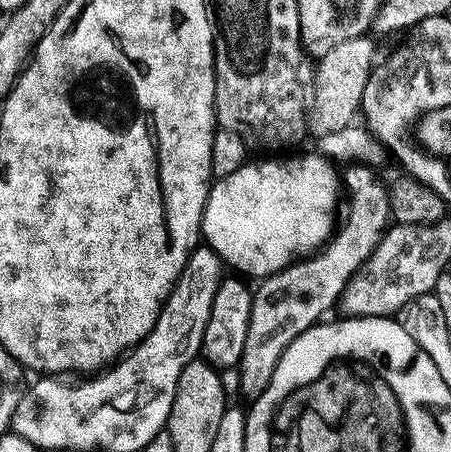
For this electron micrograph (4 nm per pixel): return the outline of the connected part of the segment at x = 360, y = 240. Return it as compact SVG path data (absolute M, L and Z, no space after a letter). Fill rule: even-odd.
M361 210L349 218L349 234L345 234L345 242L334 235L337 242L330 237L319 252L304 260L298 260L285 267L277 274L270 274L256 287L251 316L247 324L247 344L243 344L243 356L239 363L241 370L241 390L255 400L271 384L271 376L277 367L277 361L283 352L300 334L318 325L329 309L336 307L345 292L345 285L353 279L353 275L365 265L372 256L373 249L381 243L377 230L383 234L386 227L381 225L381 218L369 218L369 226L361 226ZM377 222L377 226L373 226Z

